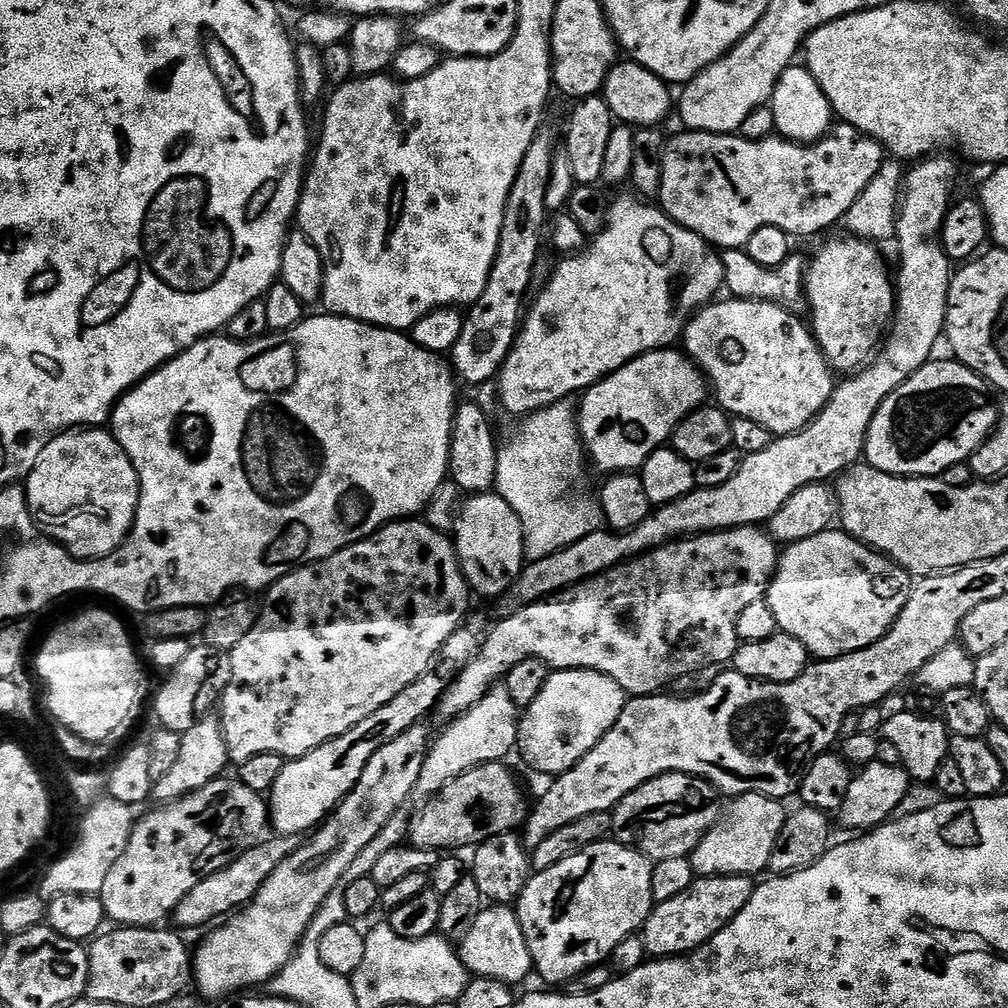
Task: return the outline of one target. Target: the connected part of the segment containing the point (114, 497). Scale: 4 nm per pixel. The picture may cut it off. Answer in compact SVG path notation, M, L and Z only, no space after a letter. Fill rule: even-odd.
M80 428L57 435L43 448L41 454L38 456L38 462L32 468L31 474L25 479L24 489L29 512L40 530L49 539L53 539L61 547L65 547L68 555L74 557L76 560L103 559L110 553L115 552L117 548L120 548L132 530L132 524L136 520L137 504L140 501L140 479L138 478L137 471L134 470L133 463L130 462L129 456L122 450L122 446L118 443L115 436L102 428Z

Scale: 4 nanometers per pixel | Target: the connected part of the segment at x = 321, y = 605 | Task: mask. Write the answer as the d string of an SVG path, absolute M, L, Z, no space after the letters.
M405 518L391 524L385 524L372 536L344 548L341 552L335 552L324 560L317 560L311 564L297 566L289 571L287 576L277 580L267 589L268 597L264 600L264 609L259 609L257 618L252 624L252 629L238 646L234 646L230 653L230 682L226 686L218 705L218 719L220 729L226 742L228 759L233 765L246 762L246 758L254 758L254 754L278 754L285 761L297 760L310 750L322 746L328 740L338 738L346 734L362 718L370 718L378 706L386 706L394 694L402 694L418 674L422 674L430 666L434 654L454 634L454 630L461 623L464 611L468 608L468 596L470 589L464 581L464 575L460 572L460 561L456 558L456 550L451 539L448 540L443 531L432 528L420 518Z

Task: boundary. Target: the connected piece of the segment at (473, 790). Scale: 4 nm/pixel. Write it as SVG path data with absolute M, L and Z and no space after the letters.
M503 763L483 764L450 782L437 796L432 797L422 810L413 815L408 826L408 840L411 847L425 850L460 850L486 842L486 838L494 838L503 832L516 832L527 821L530 811L529 801L524 801L524 792L518 781L512 777Z

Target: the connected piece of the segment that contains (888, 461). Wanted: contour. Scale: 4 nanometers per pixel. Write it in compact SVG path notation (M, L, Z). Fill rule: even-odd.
M936 358L924 364L909 380L902 382L902 386L898 386L898 390L894 390L894 394L890 394L886 398L886 402L882 402L878 414L874 414L874 422L870 422L870 430L864 443L864 456L867 463L871 464L873 468L882 470L891 476L931 476L933 478L940 478L943 477L946 470L950 470L950 466L958 466L969 460L988 441L989 436L995 432L996 424L1000 421L1000 410L997 401L992 401L994 392L988 381L974 370L970 370L965 364L959 363L952 358L947 359L939 360L939 358Z

